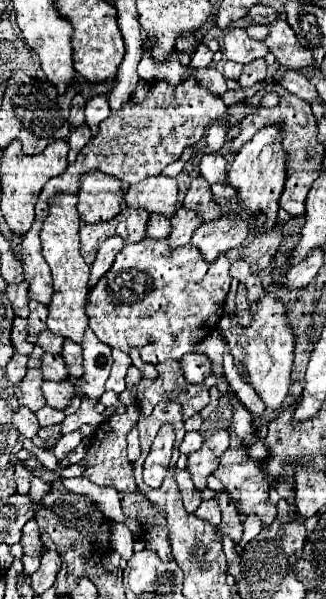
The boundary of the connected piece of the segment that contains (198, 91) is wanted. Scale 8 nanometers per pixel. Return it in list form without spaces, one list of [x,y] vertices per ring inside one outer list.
[[[190,73],[182,77],[178,85],[170,85],[166,79],[154,79],[148,87],[148,97],[141,103],[134,103],[132,99],[122,105],[120,111],[112,113],[106,121],[100,123],[98,135],[94,135],[78,153],[76,161],[68,165],[66,173],[52,177],[40,193],[36,203],[36,219],[32,229],[22,239],[22,265],[26,273],[26,281],[30,283],[30,299],[50,305],[52,299],[52,275],[50,267],[40,253],[40,239],[38,231],[42,227],[42,219],[46,217],[46,203],[58,193],[78,193],[80,191],[80,177],[90,169],[100,169],[112,177],[118,177],[124,183],[138,183],[150,175],[160,175],[166,165],[178,161],[182,151],[202,139],[206,129],[224,117],[226,105],[220,97],[212,95],[200,81]]]

